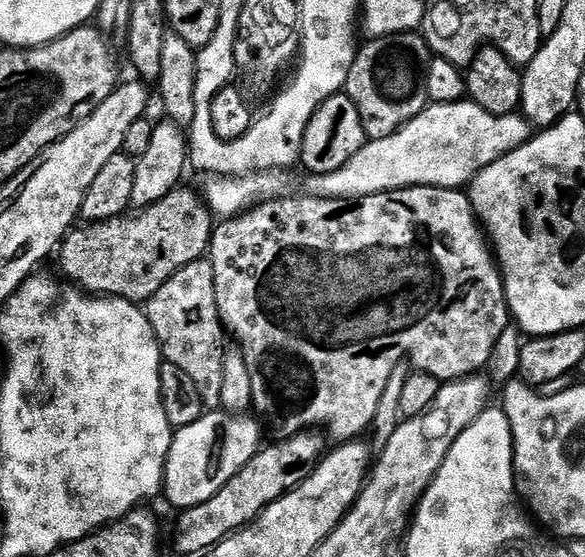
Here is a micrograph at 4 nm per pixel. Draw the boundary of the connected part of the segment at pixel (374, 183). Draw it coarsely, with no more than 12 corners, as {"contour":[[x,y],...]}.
{"contour":[[435,103],[312,174],[320,198],[467,187],[533,137],[520,112]]}

